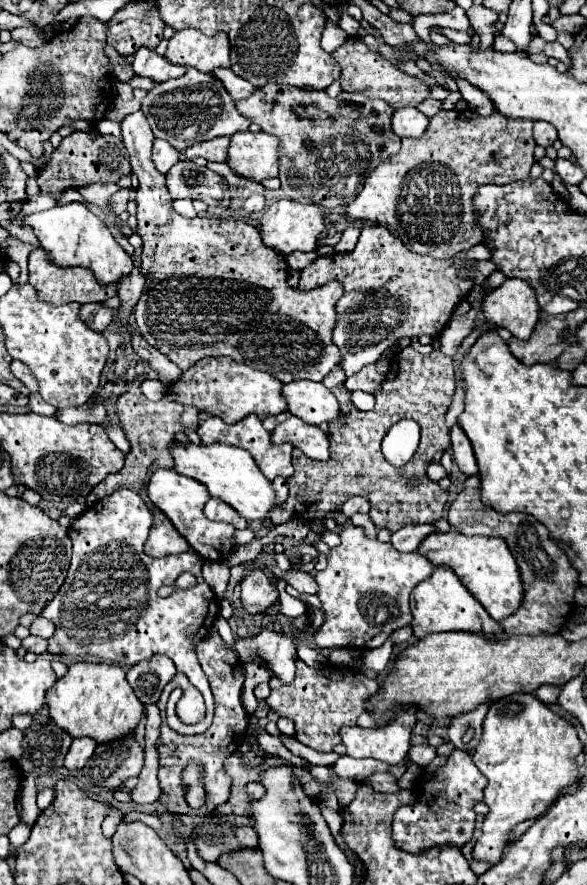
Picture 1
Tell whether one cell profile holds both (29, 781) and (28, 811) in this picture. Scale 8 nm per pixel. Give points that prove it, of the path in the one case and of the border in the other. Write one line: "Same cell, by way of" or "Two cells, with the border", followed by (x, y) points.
Same cell, by way of (27, 796)

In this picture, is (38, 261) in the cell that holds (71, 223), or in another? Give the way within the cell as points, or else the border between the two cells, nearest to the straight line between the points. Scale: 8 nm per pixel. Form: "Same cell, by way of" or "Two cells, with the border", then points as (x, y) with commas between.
Two cells, with the border (40, 245), (42, 250), (47, 252), (48, 256), (57, 265), (80, 265), (82, 268), (89, 268), (95, 274), (96, 280), (103, 285), (119, 282)

